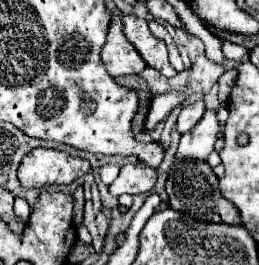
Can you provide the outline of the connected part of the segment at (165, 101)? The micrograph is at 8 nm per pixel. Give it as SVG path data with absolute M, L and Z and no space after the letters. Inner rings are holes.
M167 93L167 95L159 95L159 97L153 97L151 101L151 109L149 109L149 115L147 115L147 129L145 131L151 131L159 121L163 121L171 109L175 109L179 103L183 103L183 97L179 93Z

